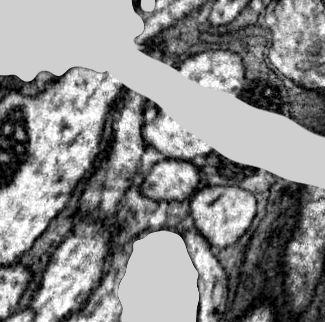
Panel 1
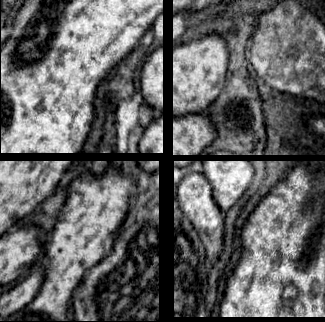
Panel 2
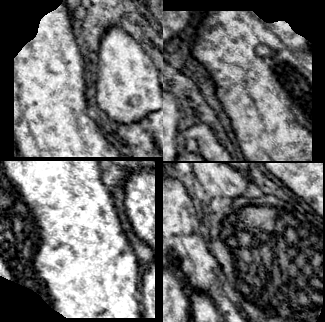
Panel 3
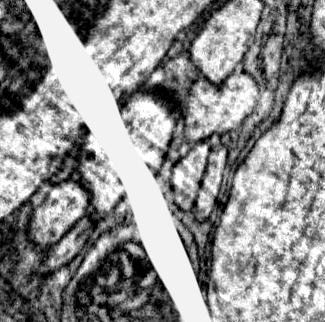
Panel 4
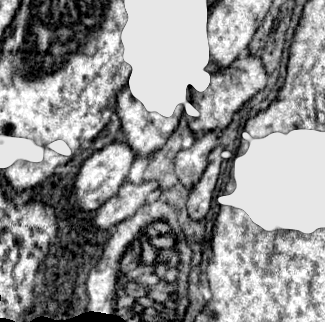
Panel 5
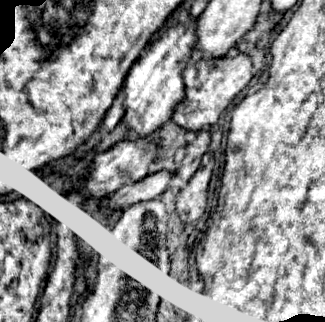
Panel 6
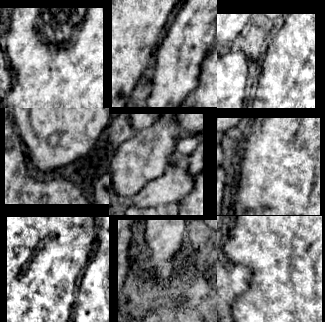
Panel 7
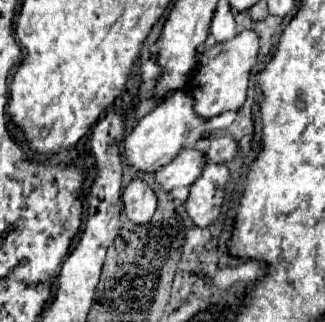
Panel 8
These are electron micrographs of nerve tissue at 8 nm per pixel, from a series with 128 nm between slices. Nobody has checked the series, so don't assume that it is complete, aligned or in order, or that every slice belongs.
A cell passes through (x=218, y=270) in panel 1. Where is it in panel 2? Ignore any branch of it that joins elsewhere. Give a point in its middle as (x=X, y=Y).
(x=194, y=195)

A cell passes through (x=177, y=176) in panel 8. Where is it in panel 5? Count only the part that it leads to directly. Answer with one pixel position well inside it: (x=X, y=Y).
(x=132, y=196)

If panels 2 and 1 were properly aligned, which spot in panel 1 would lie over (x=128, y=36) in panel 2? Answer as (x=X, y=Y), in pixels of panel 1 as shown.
(x=165, y=35)

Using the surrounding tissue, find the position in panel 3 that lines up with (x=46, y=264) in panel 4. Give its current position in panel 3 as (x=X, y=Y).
(x=204, y=305)

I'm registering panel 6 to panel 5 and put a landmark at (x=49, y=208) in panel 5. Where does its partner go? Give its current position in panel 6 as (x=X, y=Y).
(x=30, y=225)

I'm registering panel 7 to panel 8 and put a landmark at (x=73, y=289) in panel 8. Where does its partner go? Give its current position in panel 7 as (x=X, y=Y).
(x=104, y=297)

